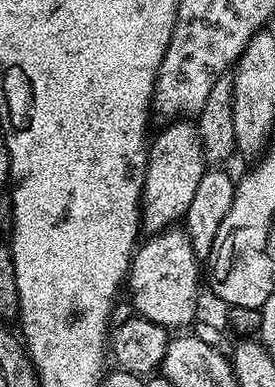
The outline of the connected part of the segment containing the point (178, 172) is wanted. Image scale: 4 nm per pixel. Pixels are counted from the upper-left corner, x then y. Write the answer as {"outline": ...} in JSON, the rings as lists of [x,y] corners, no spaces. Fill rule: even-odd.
{"outline":[[[187,120],[172,121],[149,146],[147,167],[144,169],[143,194],[140,200],[140,225],[148,235],[166,230],[185,215],[198,183],[207,171],[207,159],[203,151],[198,127]]]}

